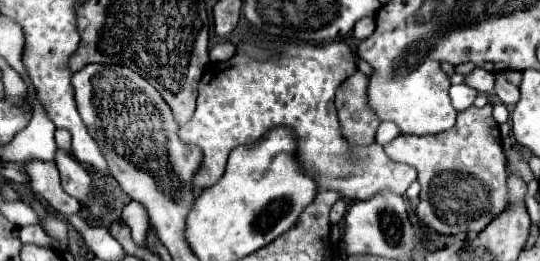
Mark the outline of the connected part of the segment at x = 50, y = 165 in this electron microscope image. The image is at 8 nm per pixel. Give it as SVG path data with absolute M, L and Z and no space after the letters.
M26 160L24 164L26 164L28 176L32 178L32 190L38 192L40 196L44 196L54 210L58 210L62 214L80 212L80 202L62 190L58 168L54 162Z

